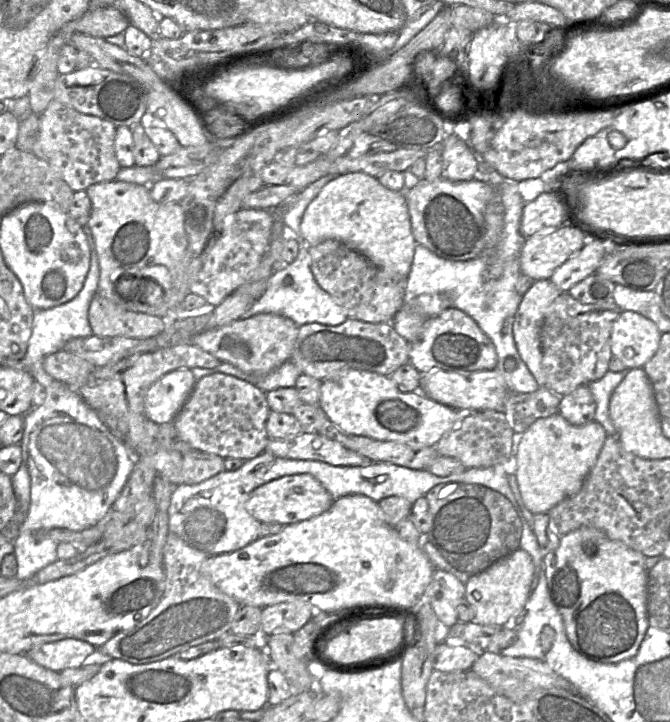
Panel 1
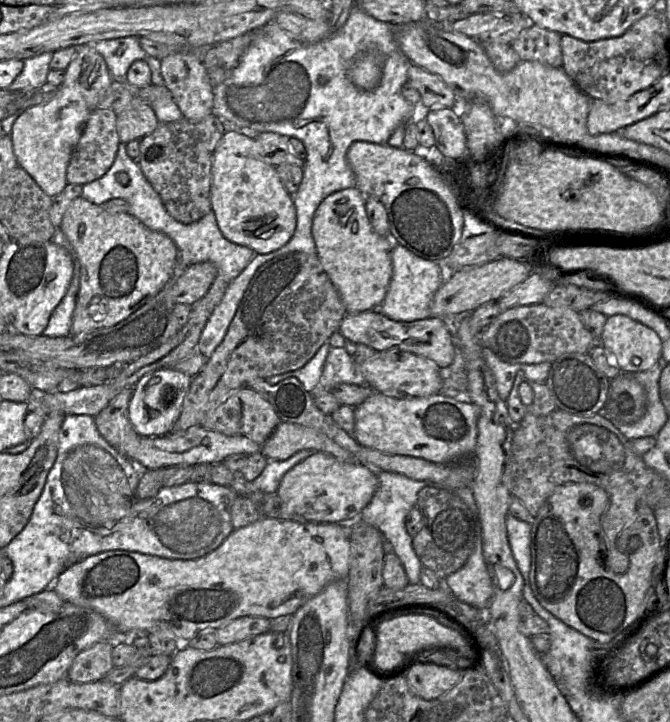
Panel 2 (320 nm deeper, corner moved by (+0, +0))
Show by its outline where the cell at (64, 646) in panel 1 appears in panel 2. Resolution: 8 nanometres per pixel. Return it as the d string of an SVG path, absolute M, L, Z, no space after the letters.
M99 642L82 650L74 658L67 679L76 683L102 680L113 668L113 643Z

